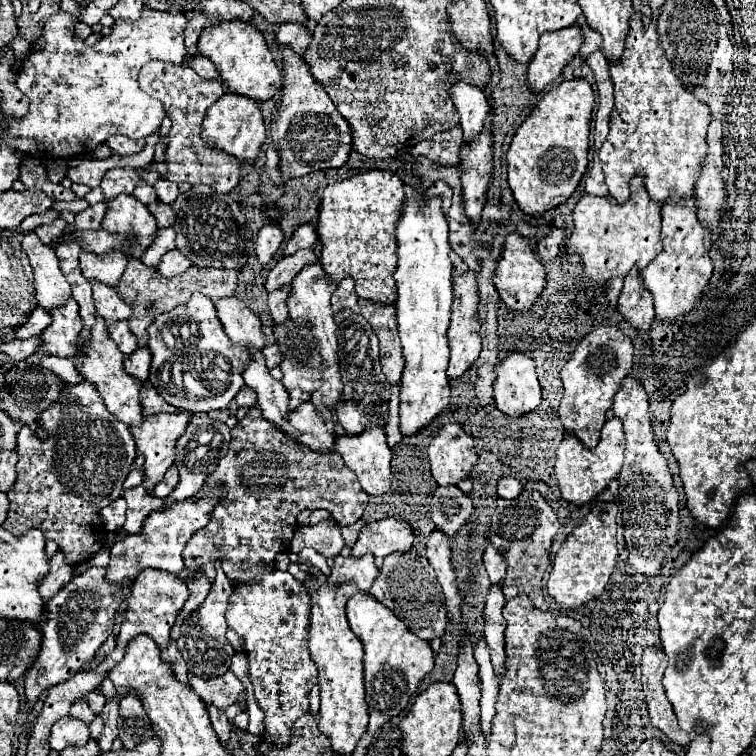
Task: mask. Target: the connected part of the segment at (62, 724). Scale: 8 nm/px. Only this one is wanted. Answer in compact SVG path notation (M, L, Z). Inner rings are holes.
M61 717L51 729L49 747L59 753L69 745L85 745L85 741L89 741L89 725L71 717Z

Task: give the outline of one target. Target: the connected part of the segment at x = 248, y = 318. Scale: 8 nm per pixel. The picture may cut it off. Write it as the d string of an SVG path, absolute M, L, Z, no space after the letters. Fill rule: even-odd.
M237 295L223 297L223 301L217 301L215 307L221 325L233 343L263 349L265 335L261 329L261 321Z

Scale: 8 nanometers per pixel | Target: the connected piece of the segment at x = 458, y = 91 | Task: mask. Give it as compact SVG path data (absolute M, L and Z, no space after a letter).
M461 79L449 87L449 97L461 115L463 137L469 143L483 129L485 117L489 115L489 109L491 109L489 101L479 87L469 85L467 81L461 81Z

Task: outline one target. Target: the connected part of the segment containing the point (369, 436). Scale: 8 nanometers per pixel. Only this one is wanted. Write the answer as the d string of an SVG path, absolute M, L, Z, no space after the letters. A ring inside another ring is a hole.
M369 426L361 435L337 435L335 451L357 475L367 495L383 495L391 487L391 449L385 443L385 426Z

